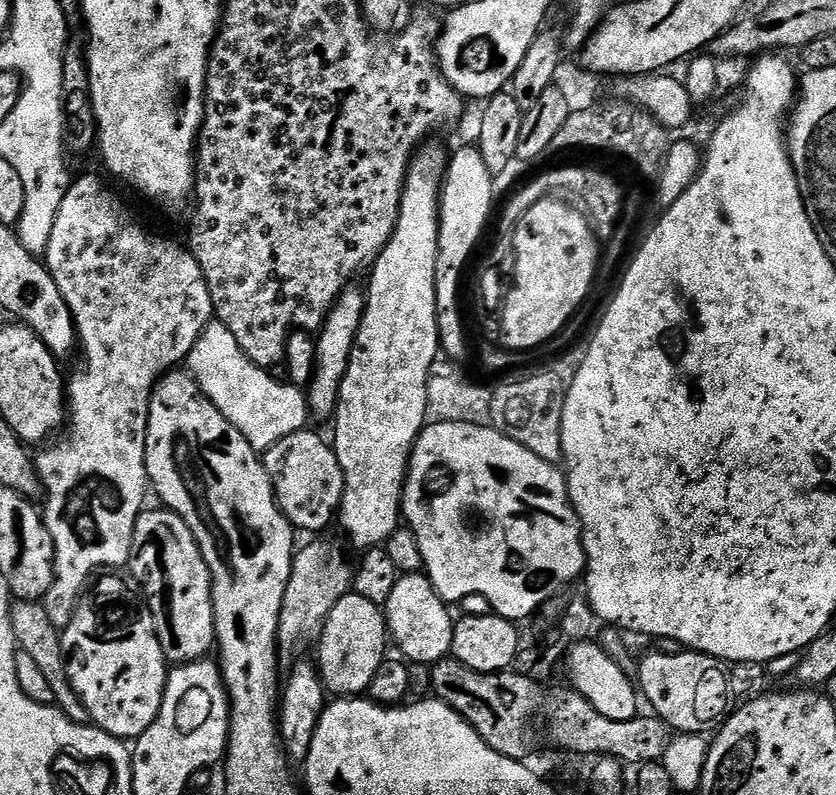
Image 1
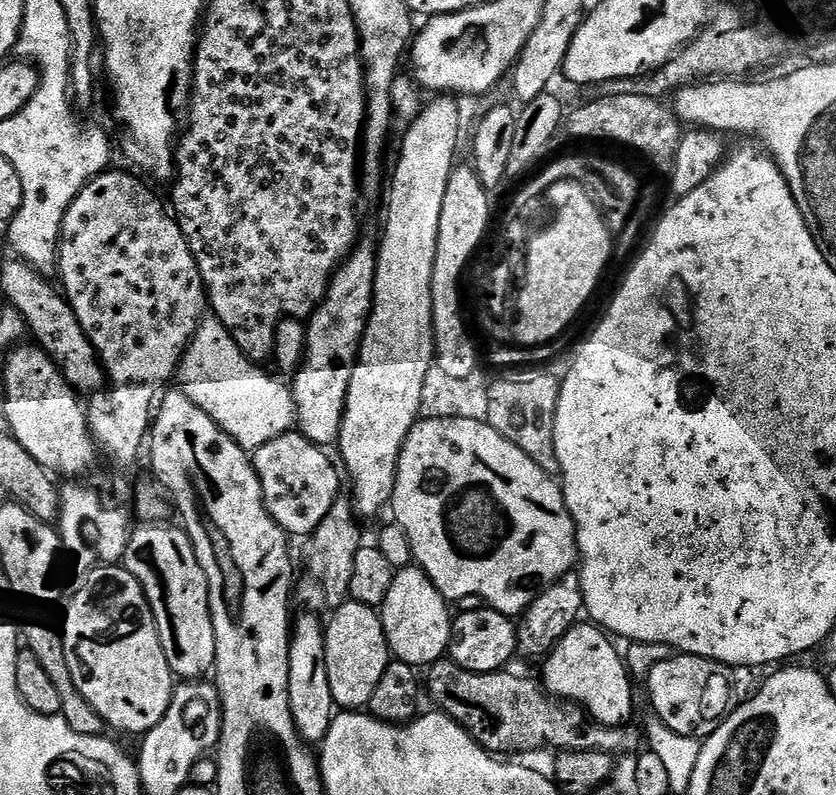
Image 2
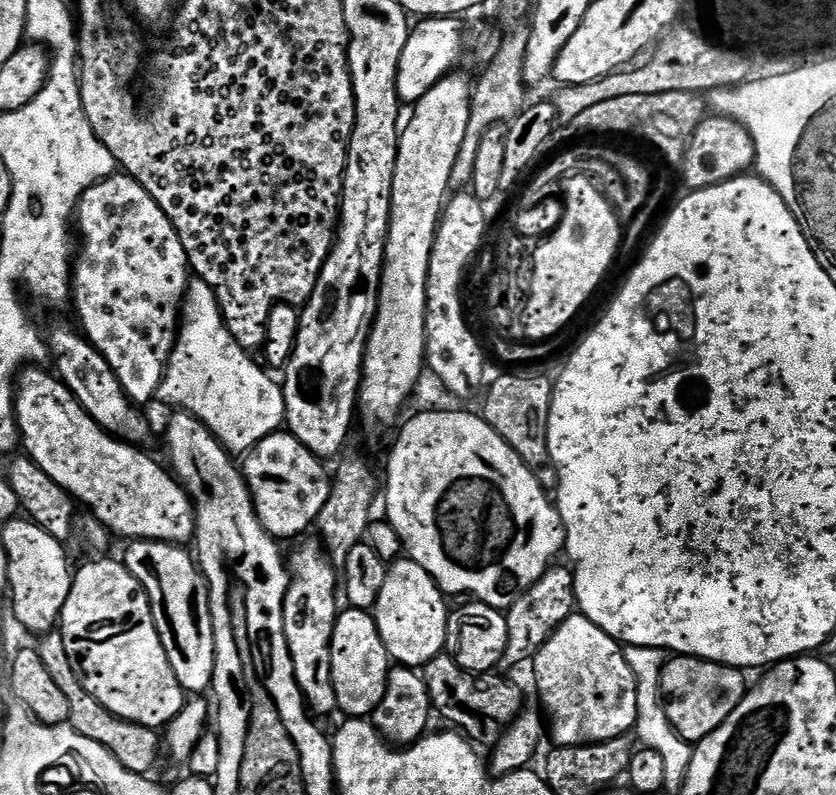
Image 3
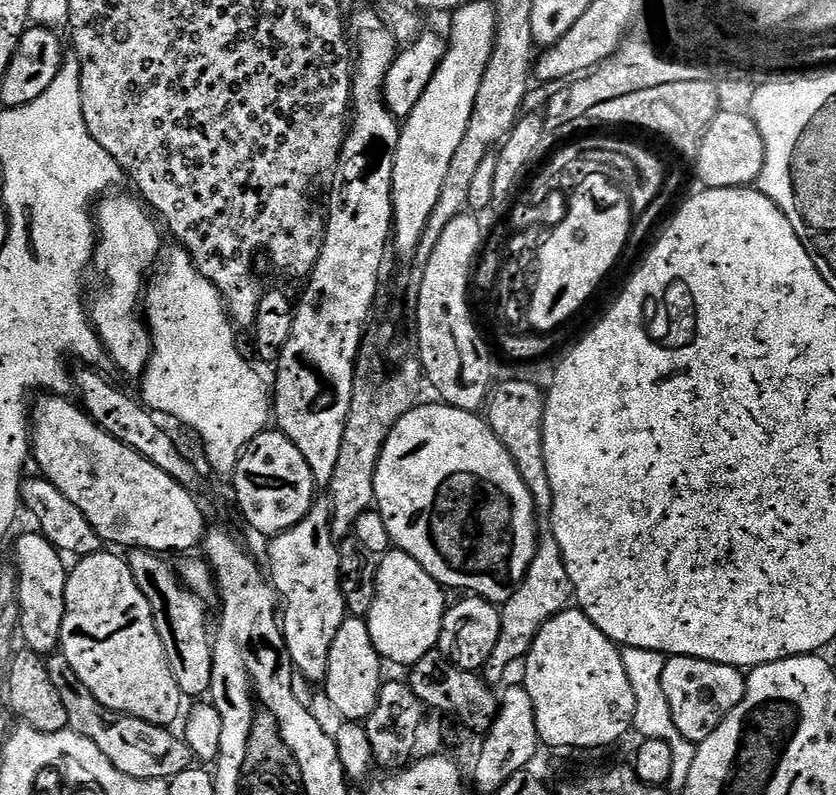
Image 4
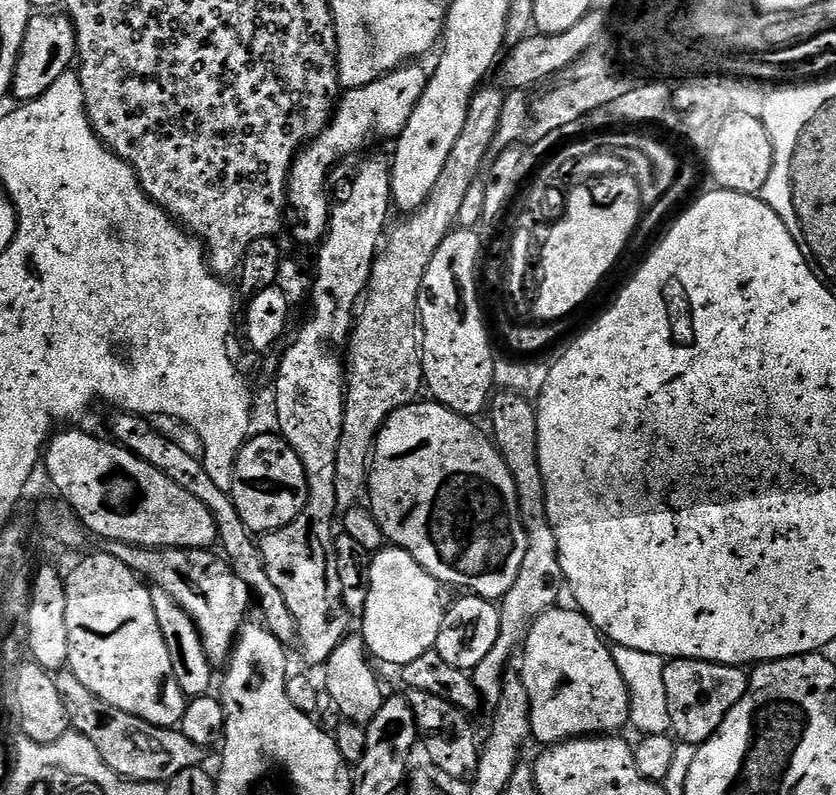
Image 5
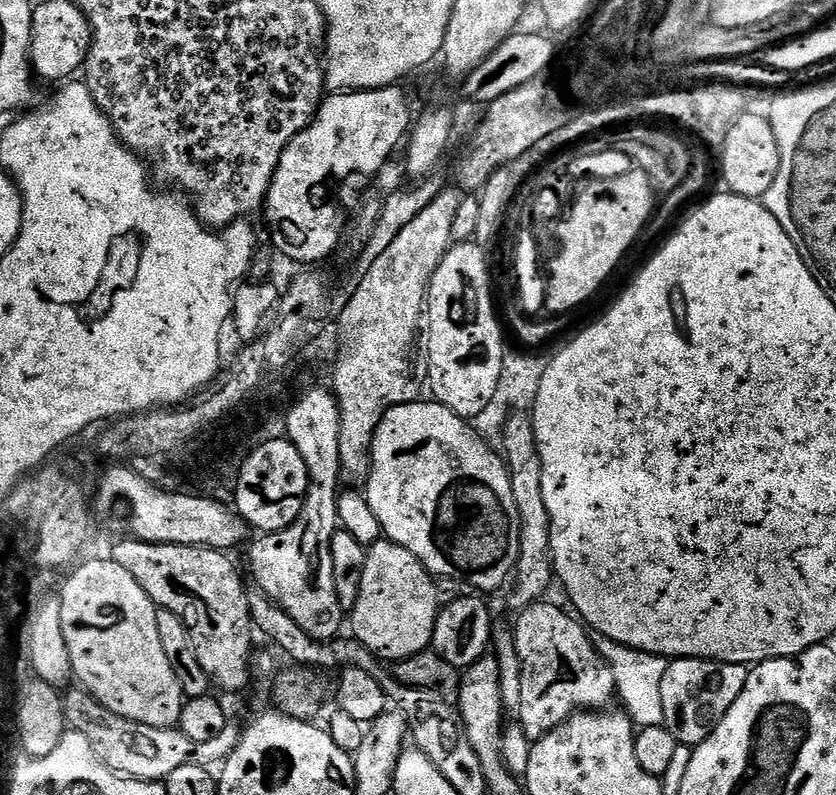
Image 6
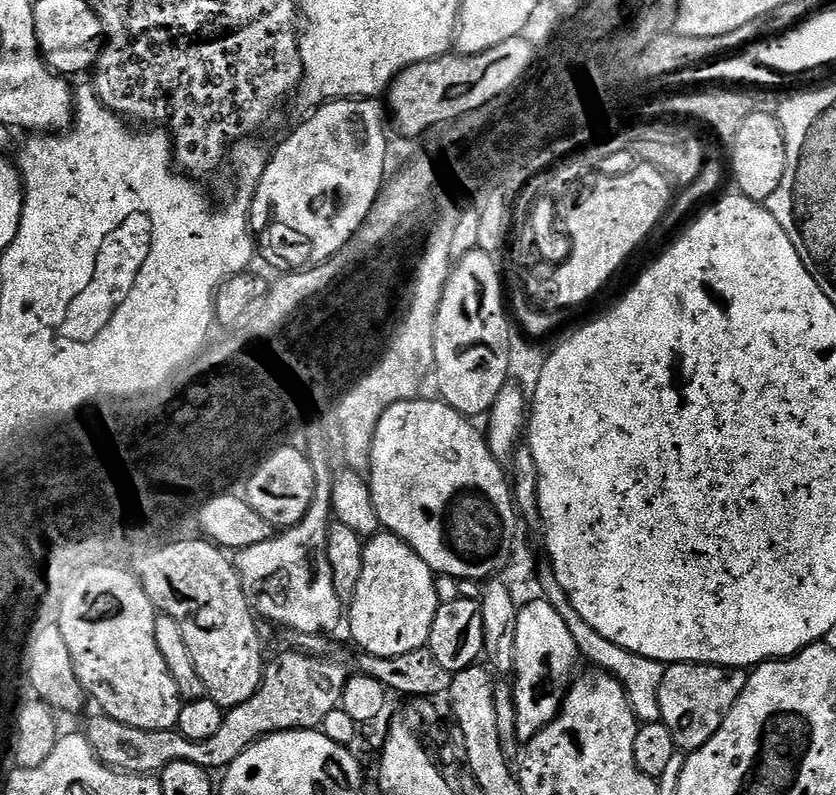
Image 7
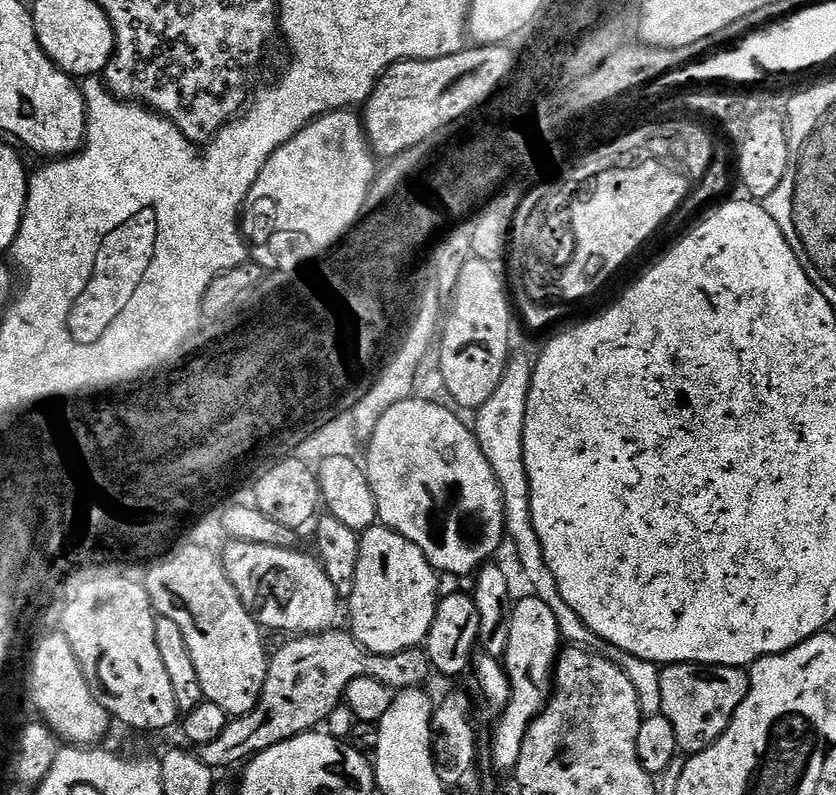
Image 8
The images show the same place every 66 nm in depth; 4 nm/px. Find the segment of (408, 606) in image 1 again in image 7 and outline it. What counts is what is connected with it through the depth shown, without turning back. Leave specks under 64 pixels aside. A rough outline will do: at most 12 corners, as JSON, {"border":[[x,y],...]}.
{"border":[[381,530],[346,612],[361,653],[427,645],[442,603],[432,568]]}

